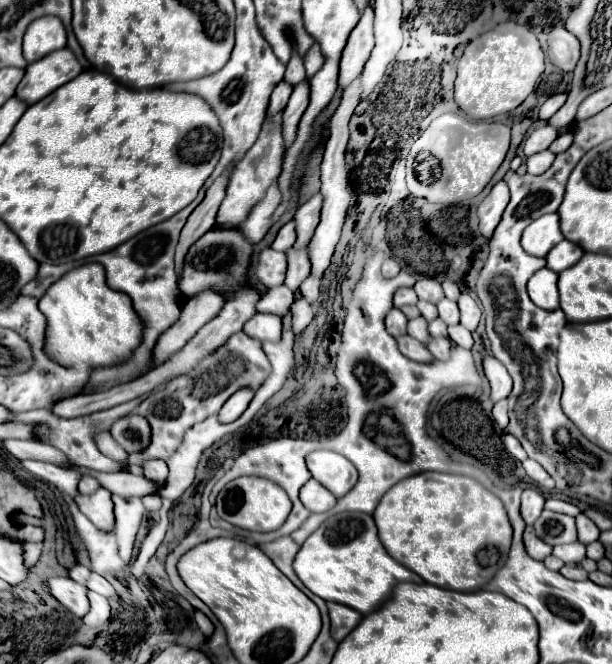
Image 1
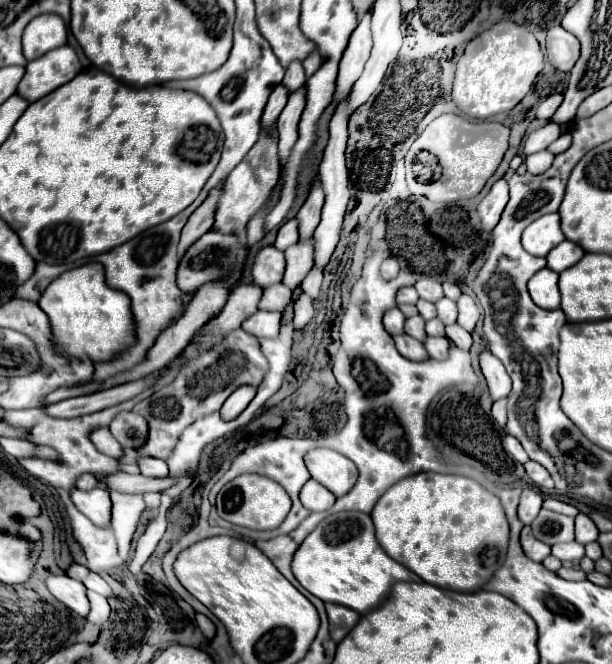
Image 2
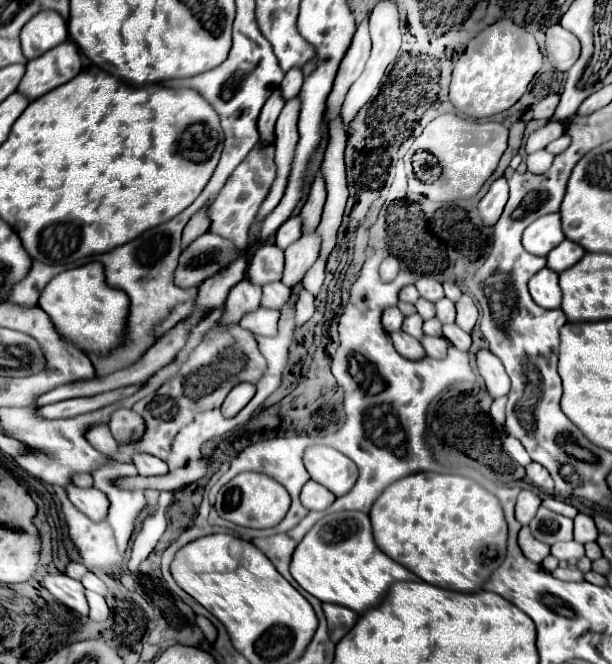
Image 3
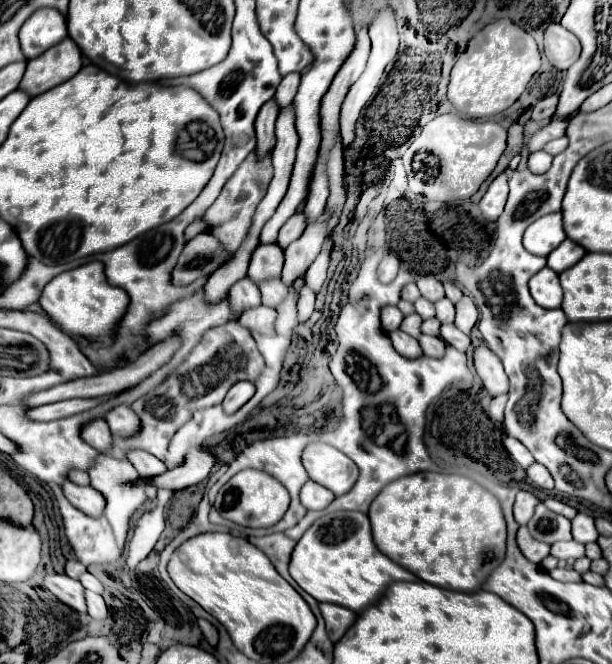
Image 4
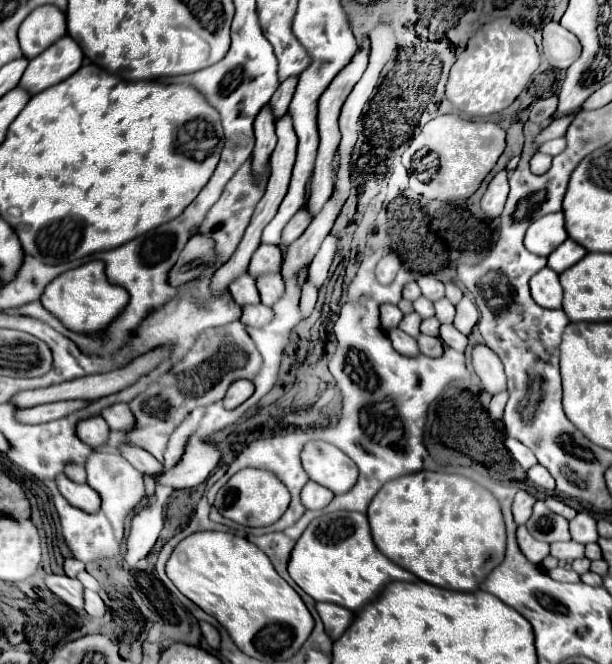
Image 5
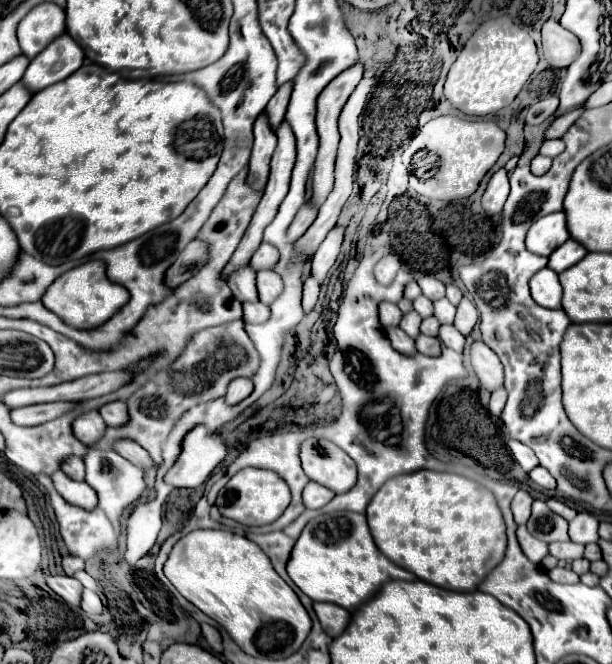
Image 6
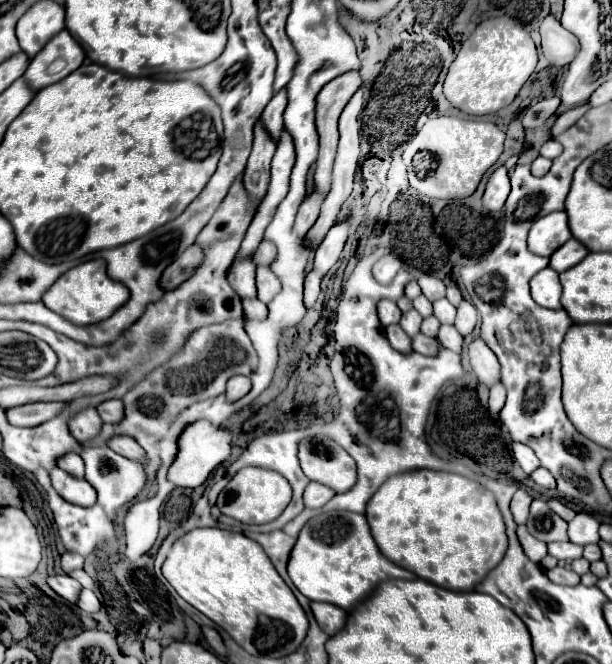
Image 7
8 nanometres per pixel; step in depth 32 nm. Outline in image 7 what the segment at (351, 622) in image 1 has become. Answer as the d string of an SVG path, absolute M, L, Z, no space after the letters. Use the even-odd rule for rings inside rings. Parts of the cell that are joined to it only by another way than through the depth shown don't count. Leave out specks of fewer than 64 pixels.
M312 602L312 612L320 624L320 628L324 628L324 632L328 636L336 636L344 626L346 626L346 618L348 612L334 606L334 604L326 604L326 602Z

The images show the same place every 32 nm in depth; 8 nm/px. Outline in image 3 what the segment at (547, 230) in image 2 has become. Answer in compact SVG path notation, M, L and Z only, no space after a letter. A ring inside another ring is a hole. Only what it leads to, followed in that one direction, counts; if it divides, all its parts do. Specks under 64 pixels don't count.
M546 214L532 222L522 236L522 246L536 256L546 256L552 248L556 248L564 240L564 232L560 228L560 214Z

